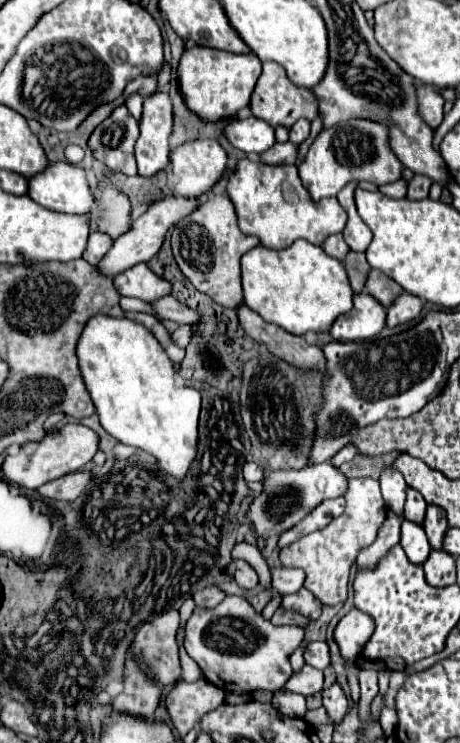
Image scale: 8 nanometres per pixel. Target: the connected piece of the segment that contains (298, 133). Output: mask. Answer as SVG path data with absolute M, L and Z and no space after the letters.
M297 120L295 126L289 130L289 140L293 144L301 144L309 138L309 120Z

